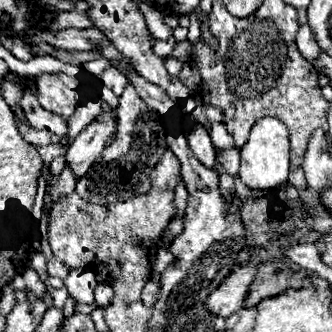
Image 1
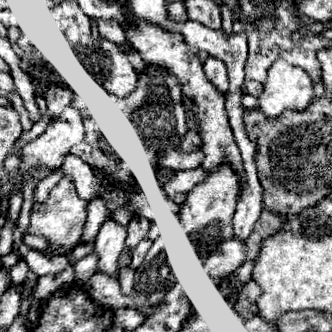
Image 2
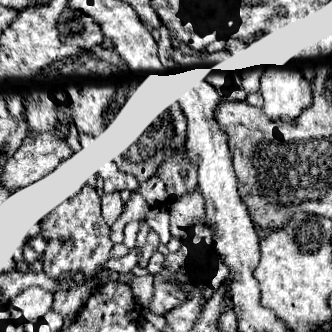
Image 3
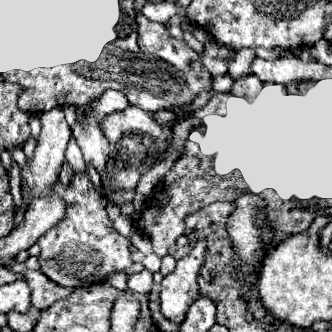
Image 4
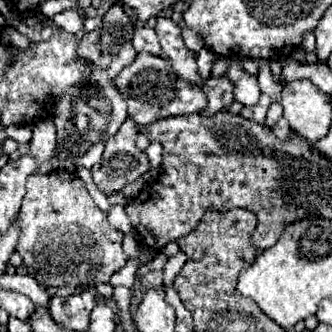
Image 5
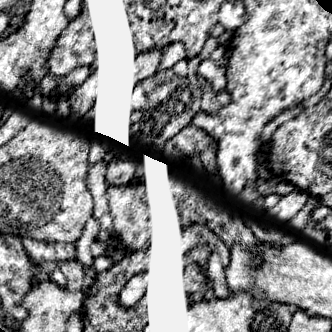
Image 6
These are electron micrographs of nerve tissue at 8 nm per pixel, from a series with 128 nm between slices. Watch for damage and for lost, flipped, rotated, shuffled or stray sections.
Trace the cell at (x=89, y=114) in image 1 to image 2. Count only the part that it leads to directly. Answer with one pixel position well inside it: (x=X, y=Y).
(x=58, y=100)

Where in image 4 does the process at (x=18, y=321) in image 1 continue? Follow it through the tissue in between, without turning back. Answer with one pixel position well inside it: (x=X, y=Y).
(x=15, y=296)

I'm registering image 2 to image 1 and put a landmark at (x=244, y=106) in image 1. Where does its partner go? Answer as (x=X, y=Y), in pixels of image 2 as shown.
(x=260, y=45)

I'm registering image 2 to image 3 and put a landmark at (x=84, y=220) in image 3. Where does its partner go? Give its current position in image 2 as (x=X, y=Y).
(x=55, y=223)

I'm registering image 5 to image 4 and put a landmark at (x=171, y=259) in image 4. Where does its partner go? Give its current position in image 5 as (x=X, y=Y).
(x=160, y=265)

